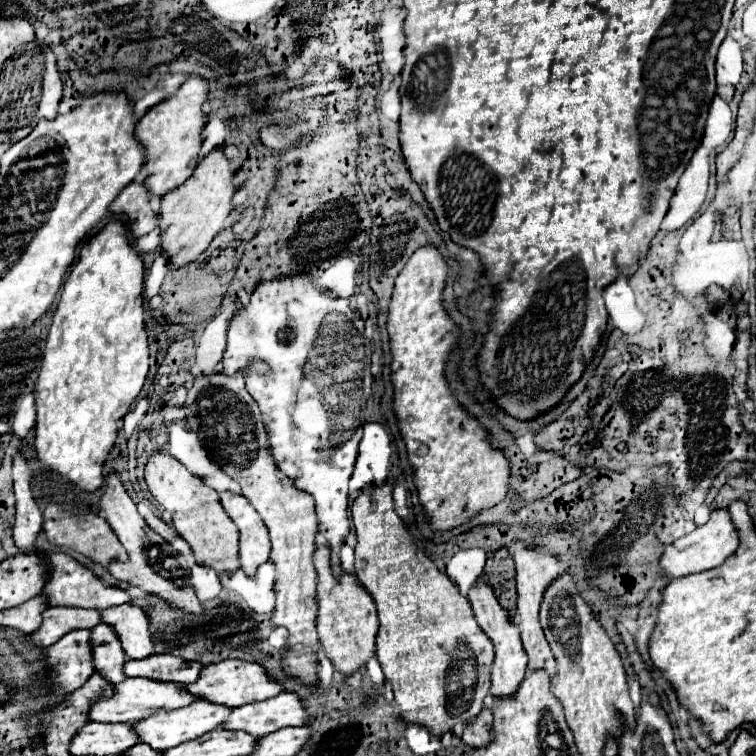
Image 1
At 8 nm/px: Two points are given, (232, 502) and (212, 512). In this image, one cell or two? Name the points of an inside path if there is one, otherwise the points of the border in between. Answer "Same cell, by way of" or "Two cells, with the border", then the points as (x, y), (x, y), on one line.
Two cells, with the border (219, 494), (224, 511), (230, 516), (230, 519), (236, 524), (239, 531), (238, 557), (240, 568)

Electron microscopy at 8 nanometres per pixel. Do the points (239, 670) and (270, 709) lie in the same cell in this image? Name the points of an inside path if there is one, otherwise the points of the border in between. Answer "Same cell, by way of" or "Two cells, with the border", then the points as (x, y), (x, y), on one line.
Two cells, with the border (233, 708), (265, 701), (266, 699), (277, 697), (280, 693), (284, 692)

